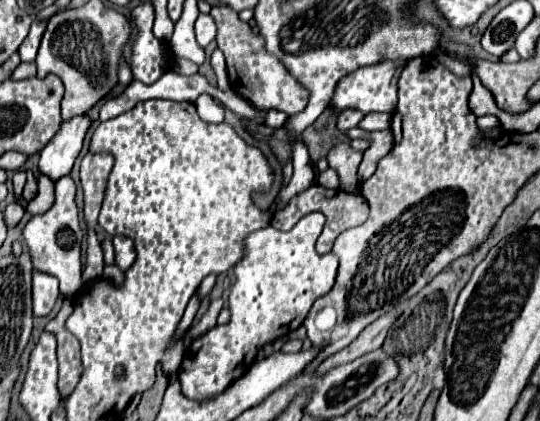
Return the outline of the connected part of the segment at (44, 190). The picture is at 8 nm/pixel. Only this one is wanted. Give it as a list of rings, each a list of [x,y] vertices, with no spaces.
[[[39,175],[37,182],[37,195],[34,200],[28,202],[28,206],[26,206],[26,210],[28,210],[30,214],[40,214],[40,212],[44,214],[44,210],[48,210],[48,206],[54,204],[54,186],[52,186],[52,182],[44,175]]]

